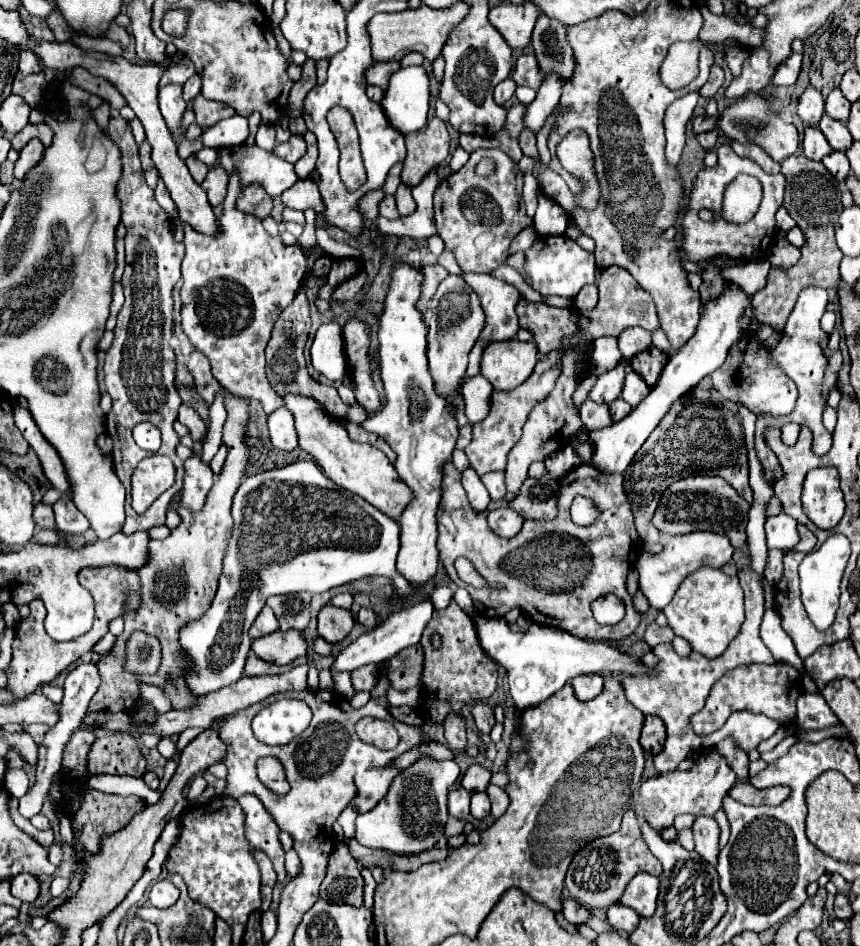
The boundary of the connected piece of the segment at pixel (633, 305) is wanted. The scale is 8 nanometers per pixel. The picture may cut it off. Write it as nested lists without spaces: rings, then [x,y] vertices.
[[[611,266],[609,270],[603,270],[599,276],[599,302],[593,310],[579,310],[579,332],[573,336],[567,336],[563,344],[569,344],[573,348],[581,348],[591,344],[597,336],[619,336],[623,330],[639,326],[649,332],[655,332],[659,328],[659,318],[655,314],[653,298],[639,288],[639,284],[633,280],[633,276],[619,268]]]

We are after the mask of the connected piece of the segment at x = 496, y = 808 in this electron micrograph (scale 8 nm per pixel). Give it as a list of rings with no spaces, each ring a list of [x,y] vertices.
[[[489,784],[487,792],[489,792],[491,804],[493,804],[493,808],[491,808],[491,814],[493,814],[493,818],[497,820],[501,814],[505,814],[505,808],[509,806],[509,796],[507,796],[507,792],[505,792],[505,790],[497,788],[495,784]]]

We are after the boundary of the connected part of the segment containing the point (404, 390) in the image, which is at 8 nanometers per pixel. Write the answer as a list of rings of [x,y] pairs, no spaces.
[[[399,262],[393,266],[391,272],[391,284],[389,284],[389,292],[385,296],[383,302],[383,312],[379,318],[379,368],[381,368],[381,380],[383,380],[383,388],[385,388],[385,404],[381,406],[381,410],[373,412],[369,416],[369,420],[361,422],[359,426],[369,432],[369,434],[377,434],[381,436],[397,454],[397,474],[399,478],[413,490],[413,500],[407,504],[407,508],[403,510],[399,524],[401,524],[401,550],[397,556],[397,572],[413,586],[423,588],[429,580],[435,578],[437,574],[437,506],[441,500],[441,466],[445,462],[451,460],[455,442],[457,442],[457,418],[453,412],[453,404],[445,404],[445,400],[439,396],[439,392],[435,390],[433,378],[429,374],[429,364],[427,364],[427,324],[425,324],[425,316],[417,310],[417,302],[421,298],[421,286],[423,286],[423,274],[419,268],[407,264],[407,262]]]

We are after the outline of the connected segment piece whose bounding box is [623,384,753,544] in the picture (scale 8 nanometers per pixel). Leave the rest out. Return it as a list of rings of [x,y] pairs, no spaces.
[[[701,384],[669,408],[623,474],[623,490],[635,516],[635,528],[645,544],[655,544],[661,538],[657,528],[651,524],[659,496],[675,480],[689,476],[721,476],[737,490],[739,496],[753,502],[741,420],[721,400],[711,396],[711,388]]]

